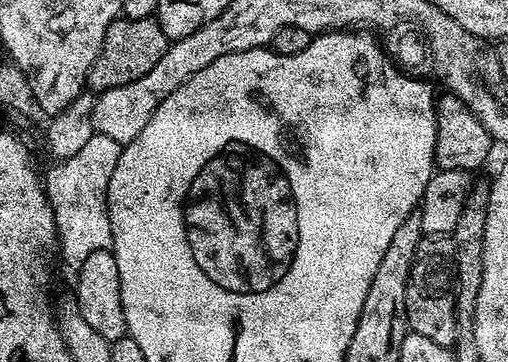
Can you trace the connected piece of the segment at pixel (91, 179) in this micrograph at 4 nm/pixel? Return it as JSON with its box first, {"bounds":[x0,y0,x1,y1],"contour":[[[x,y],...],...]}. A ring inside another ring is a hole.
{"bounds":[44,133,122,272],"contour":[[[95,133],[75,156],[63,159],[44,174],[44,189],[52,204],[58,232],[58,250],[72,272],[80,270],[92,253],[113,247],[107,190],[122,151],[121,143]]]}

